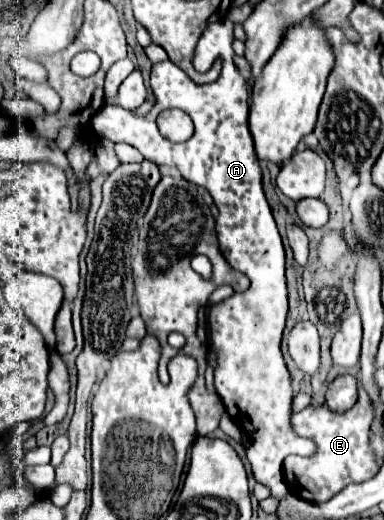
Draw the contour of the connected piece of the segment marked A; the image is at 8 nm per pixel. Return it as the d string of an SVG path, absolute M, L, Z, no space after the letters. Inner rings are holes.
M225 18L209 24L207 42L221 46L223 70L215 82L199 86L171 60L157 62L151 70L151 88L157 98L153 110L139 116L125 108L103 106L91 118L91 128L101 138L135 146L155 164L175 166L187 182L203 186L213 196L213 202L219 208L217 238L221 254L235 270L241 270L251 280L251 288L245 292L235 292L231 298L207 308L209 336L217 350L215 388L233 422L253 438L247 458L255 480L267 484L271 488L271 496L281 500L287 494L287 484L283 482L281 472L283 458L289 454L315 454L315 442L293 434L289 424L293 390L279 348L287 316L285 252L261 186L261 168L247 124L247 84L233 64L233 22ZM167 108L187 112L197 126L195 134L187 142L175 144L161 136L155 118Z

